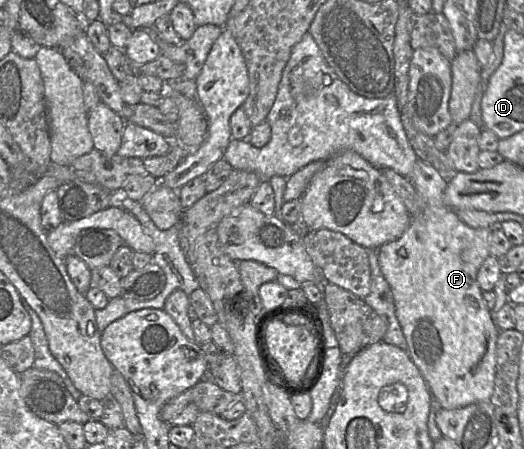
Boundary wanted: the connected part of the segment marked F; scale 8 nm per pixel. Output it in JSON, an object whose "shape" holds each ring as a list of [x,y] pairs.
{"shape":[[[419,159],[414,165],[413,172],[410,177],[415,189],[422,196],[426,203],[426,208],[421,215],[413,216],[409,227],[395,241],[383,244],[378,250],[378,261],[380,269],[390,285],[393,295],[393,301],[396,311],[396,316],[405,336],[408,350],[412,361],[418,367],[422,374],[429,393],[433,393],[438,400],[441,408],[458,409],[466,407],[470,404],[490,401],[494,391],[495,374],[496,374],[496,346],[497,339],[500,334],[500,329],[494,322],[491,311],[488,309],[483,297],[483,291],[477,281],[478,271],[484,260],[490,255],[489,238],[492,232],[490,228],[472,228],[466,225],[457,215],[456,210],[448,207],[444,202],[444,192],[447,188],[448,179],[444,177],[437,169]]]}

